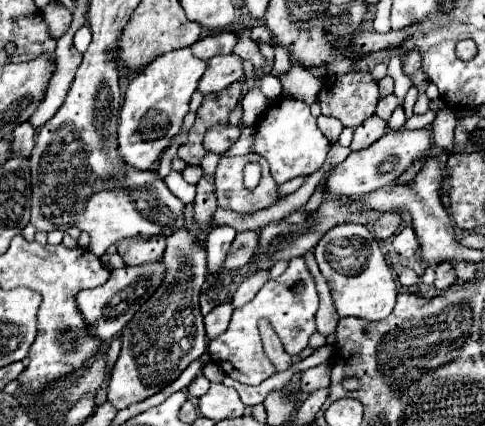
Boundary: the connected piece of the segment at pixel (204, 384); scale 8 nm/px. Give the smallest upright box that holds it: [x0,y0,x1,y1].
[187,375,211,397]

